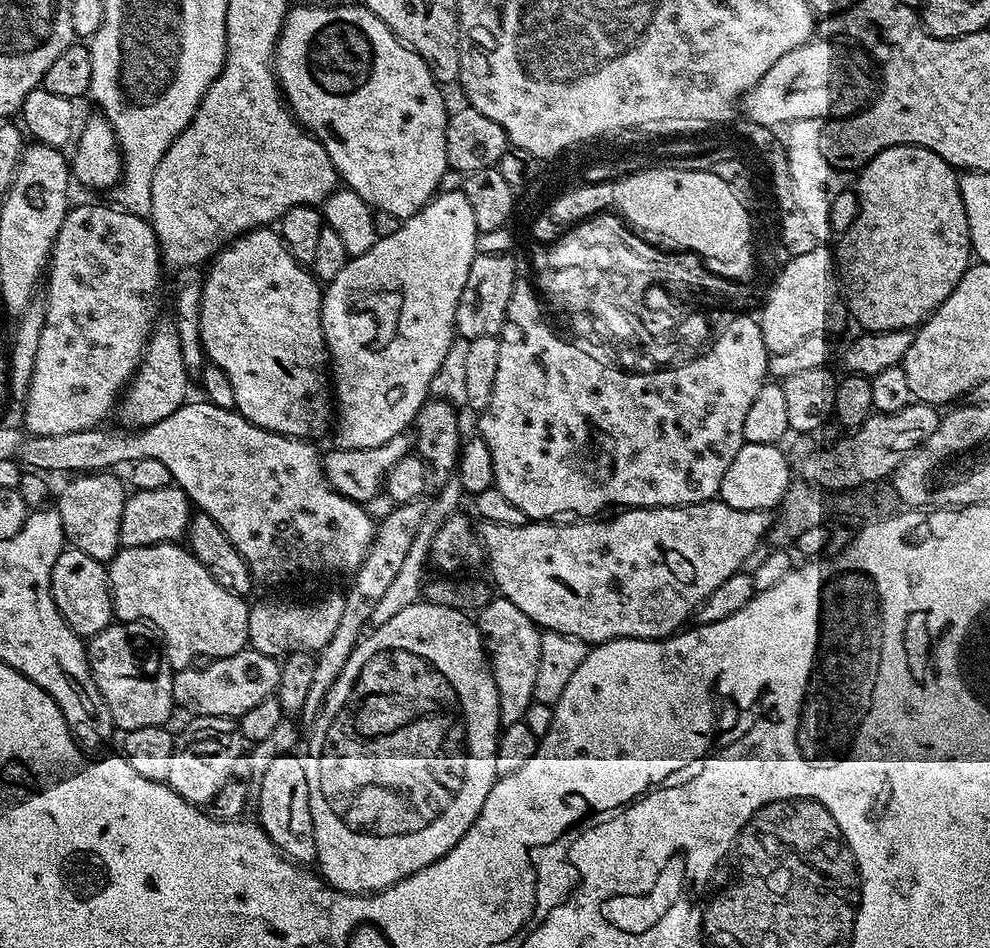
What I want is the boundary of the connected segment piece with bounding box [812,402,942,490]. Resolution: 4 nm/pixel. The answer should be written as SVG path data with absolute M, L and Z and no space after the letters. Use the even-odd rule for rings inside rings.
M913 402L907 404L902 410L898 410L894 414L886 414L885 412L876 412L860 423L860 427L851 429L841 438L837 444L832 444L828 448L828 452L820 452L816 456L816 461L812 464L812 476L817 480L819 487L824 490L828 488L836 488L835 490L847 490L850 488L859 488L865 482L880 482L885 478L891 477L897 466L903 462L908 455L911 454L919 444L924 444L926 438L930 438L930 434L934 434L934 430L938 430L942 419L941 413L933 405Z

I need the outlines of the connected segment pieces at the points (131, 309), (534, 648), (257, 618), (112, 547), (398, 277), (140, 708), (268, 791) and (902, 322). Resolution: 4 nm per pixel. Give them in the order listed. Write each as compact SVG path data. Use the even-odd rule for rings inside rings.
M80 204L77 206L69 207L66 218L62 222L62 230L58 230L58 238L56 244L52 247L52 254L50 257L50 263L46 269L46 288L48 284L48 297L42 300L44 305L44 325L42 326L42 338L38 341L38 358L34 358L34 374L30 378L30 390L28 396L22 401L22 408L24 408L24 423L22 423L23 429L34 436L58 436L64 434L74 434L75 431L86 431L88 429L95 429L97 426L103 425L104 419L112 412L112 407L117 407L118 401L121 399L122 393L127 389L131 379L136 375L136 370L140 366L140 361L144 358L144 349L148 347L148 337L152 335L154 331L154 323L152 319L156 316L156 291L160 288L160 268L162 269L162 257L160 255L160 240L156 237L156 231L153 230L151 223L145 217L136 216L132 212L125 212L123 208L119 206L113 206L108 204Z
M503 598L489 599L486 607L475 613L474 623L480 631L480 641L484 644L484 654L488 657L488 667L492 669L494 686L498 686L498 714L501 725L523 721L536 695L534 682L538 678L538 662L542 658L542 632L537 624L514 602Z
M343 595L328 596L317 604L267 604L260 600L248 610L248 642L258 654L266 654L273 658L284 658L289 654L318 654L334 638L334 630L338 622L342 622Z
M99 471L91 474L80 474L60 492L60 497L54 500L56 513L62 518L62 530L65 541L71 547L82 550L82 554L90 554L90 558L101 562L110 562L120 551L120 527L122 526L123 506L126 499L124 484L111 471Z
M464 191L443 192L407 217L394 234L380 236L366 254L351 257L342 274L323 289L320 317L324 346L330 357L334 408L338 413L334 420L335 443L341 448L373 448L401 435L429 399L431 379L450 350L456 332L458 298L462 298L466 274L470 274L470 266L478 254L478 233Z
M113 622L87 641L88 665L94 682L110 710L113 725L121 733L142 726L164 726L174 713L174 669L163 651L148 645L154 629L147 622Z
M291 754L274 758L261 780L264 781L260 784L260 798L256 802L260 811L259 827L264 829L283 859L301 866L315 865L314 818L310 814L310 786L305 761Z
M903 144L882 150L859 169L858 176L856 196L860 199L860 213L849 226L844 244L834 248L846 296L848 291L847 311L851 319L853 316L861 324L861 329L869 332L915 329L958 286L974 256L957 169L922 146Z

